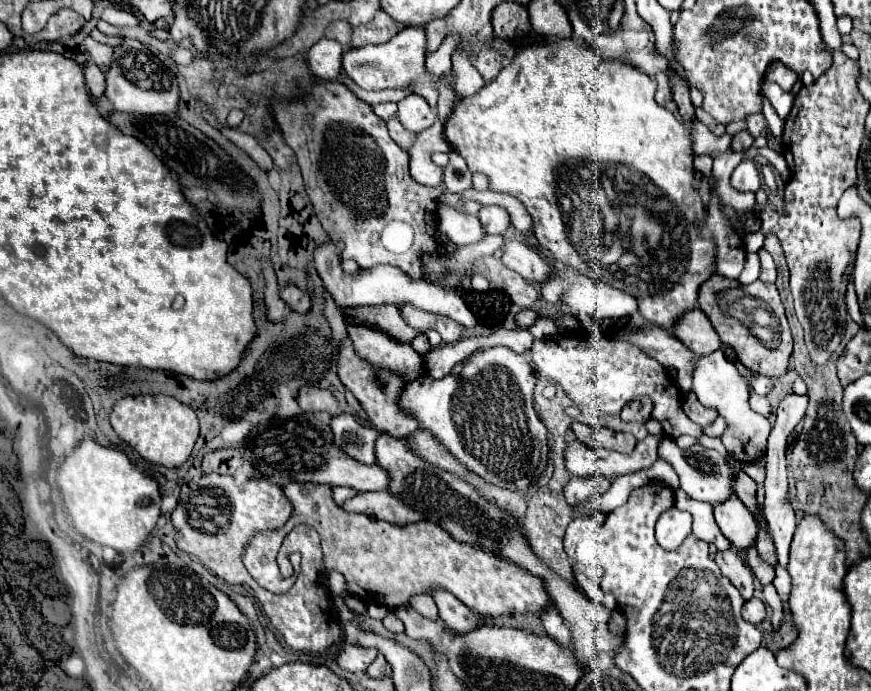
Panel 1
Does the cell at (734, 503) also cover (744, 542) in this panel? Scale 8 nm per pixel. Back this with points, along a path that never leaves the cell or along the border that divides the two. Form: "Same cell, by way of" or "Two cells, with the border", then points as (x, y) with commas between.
Same cell, by way of (736, 523)

